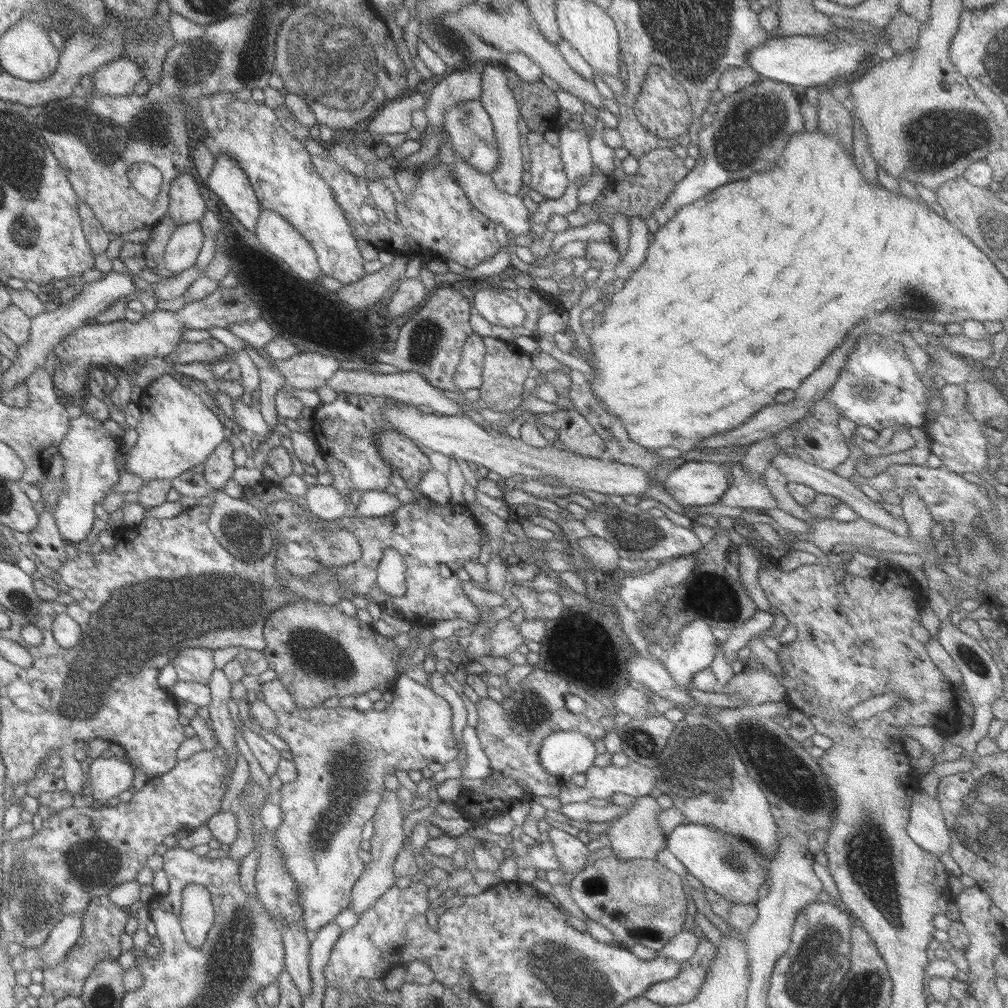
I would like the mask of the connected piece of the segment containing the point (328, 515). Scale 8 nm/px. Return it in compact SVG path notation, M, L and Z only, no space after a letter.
M314 485L305 495L307 512L328 526L334 519L346 517L352 513L348 502L332 485Z

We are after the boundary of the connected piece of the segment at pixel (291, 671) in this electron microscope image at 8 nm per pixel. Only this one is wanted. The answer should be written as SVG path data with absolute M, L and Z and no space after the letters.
M290 601L266 617L263 635L265 640L264 657L269 668L275 670L277 679L290 692L292 700L300 709L320 707L331 696L345 697L366 694L376 689L393 692L394 685L400 676L398 660L400 650L393 638L380 635L371 624L350 617L340 611L338 605L325 605L312 601Z

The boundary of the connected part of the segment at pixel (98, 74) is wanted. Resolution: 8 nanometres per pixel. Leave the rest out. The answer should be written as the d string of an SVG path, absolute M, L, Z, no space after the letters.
M129 57L110 61L90 75L96 87L90 93L98 97L132 95L136 84L145 78L138 63Z

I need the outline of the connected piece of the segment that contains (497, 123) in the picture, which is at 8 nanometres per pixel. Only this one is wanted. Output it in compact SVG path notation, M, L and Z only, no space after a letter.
M491 63L481 66L481 97L486 112L489 114L493 124L494 136L498 145L498 166L489 174L498 189L512 195L519 194L523 185L522 176L527 169L527 156L524 149L525 144L521 140L520 131L518 131L518 120L520 120L518 101L514 98L514 93L510 89L508 78L504 68L500 64Z

